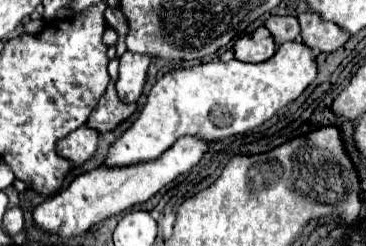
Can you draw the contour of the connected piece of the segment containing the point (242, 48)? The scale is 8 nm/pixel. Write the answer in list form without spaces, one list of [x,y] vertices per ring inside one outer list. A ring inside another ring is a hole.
[[[259,27],[251,35],[243,35],[235,41],[235,59],[241,59],[245,63],[263,63],[271,59],[277,51],[277,45],[273,41],[273,35],[267,27]]]

